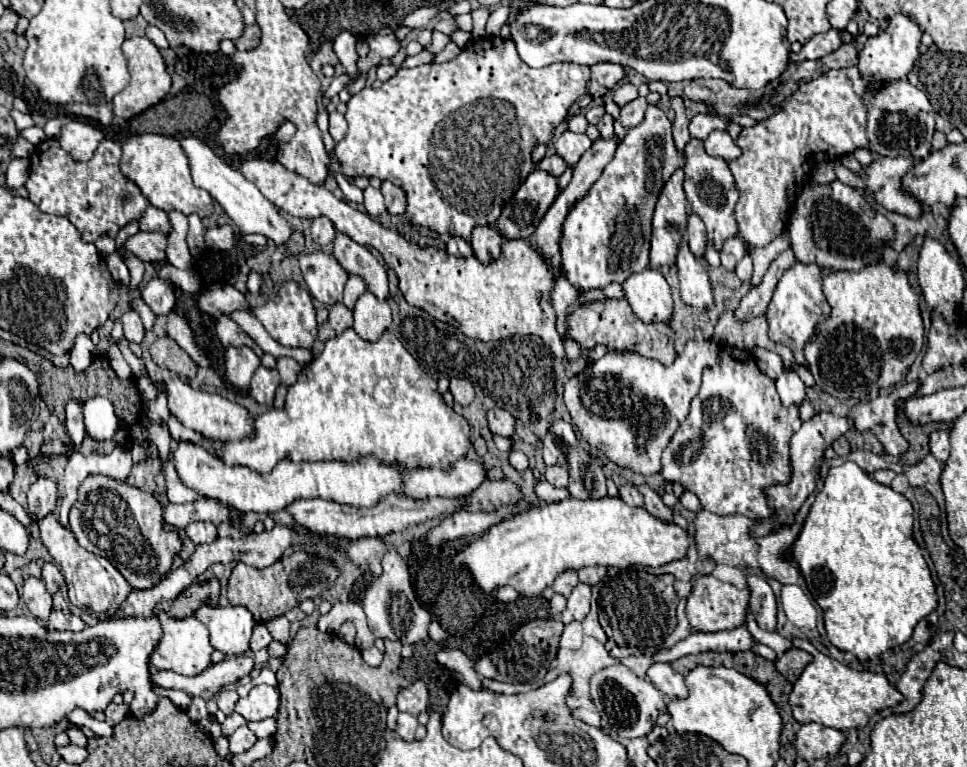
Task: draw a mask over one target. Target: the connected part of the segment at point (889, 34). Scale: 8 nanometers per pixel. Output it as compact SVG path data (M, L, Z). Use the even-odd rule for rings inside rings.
M896 16L890 20L890 26L880 32L878 36L872 36L866 40L860 56L858 56L858 70L862 74L862 78L868 82L868 88L878 90L884 86L886 80L898 80L910 74L914 62L918 60L920 52L920 38L922 38L922 30L908 18L908 16Z

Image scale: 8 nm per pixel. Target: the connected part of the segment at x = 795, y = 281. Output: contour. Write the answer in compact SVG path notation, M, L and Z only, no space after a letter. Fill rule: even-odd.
M798 262L794 268L786 270L784 276L780 278L780 282L776 284L776 290L774 290L768 310L766 310L768 336L776 344L788 346L794 352L796 362L800 366L808 368L808 362L804 358L804 346L812 338L816 324L826 320L828 316L830 316L830 306L828 306L828 300L822 292L820 268L816 264L800 264Z

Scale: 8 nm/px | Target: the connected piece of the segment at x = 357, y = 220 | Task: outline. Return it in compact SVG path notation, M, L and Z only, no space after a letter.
M252 158L236 162L236 168L280 210L298 218L326 216L332 220L338 232L348 234L358 244L374 246L384 256L384 262L394 268L406 302L430 312L436 320L454 324L464 336L490 342L514 334L534 334L550 344L554 356L566 356L554 326L556 320L550 298L554 282L564 272L560 272L558 266L548 264L536 250L532 250L528 240L508 240L500 258L494 260L494 264L484 266L476 256L462 260L436 248L420 248L406 242L400 234L380 226L368 214L336 198L324 186L310 184L304 176L286 170L278 162Z

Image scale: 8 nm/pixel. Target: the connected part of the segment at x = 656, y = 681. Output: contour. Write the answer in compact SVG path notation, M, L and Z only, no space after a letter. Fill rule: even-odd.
M652 664L648 668L648 680L660 690L664 692L668 698L686 698L688 696L688 688L684 684L684 676L674 672L674 668L670 664Z

